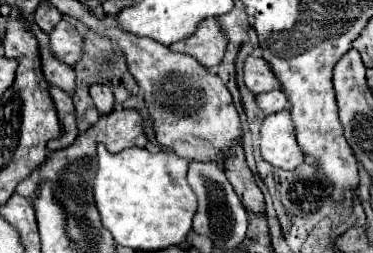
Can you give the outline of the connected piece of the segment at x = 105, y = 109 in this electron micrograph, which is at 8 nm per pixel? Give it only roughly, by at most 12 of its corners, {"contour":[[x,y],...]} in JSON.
{"contour":[[95,84],[89,88],[99,114],[115,108],[113,92]]}

